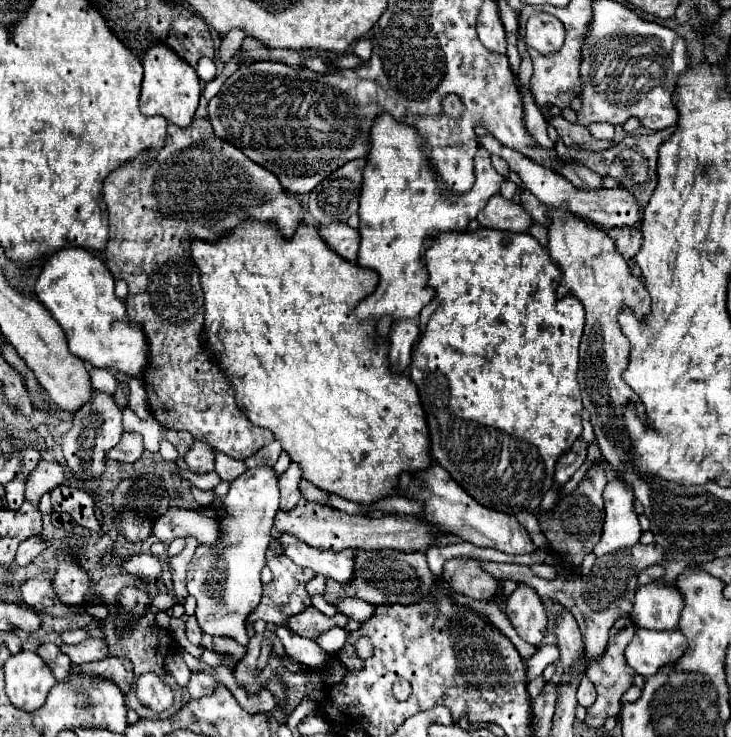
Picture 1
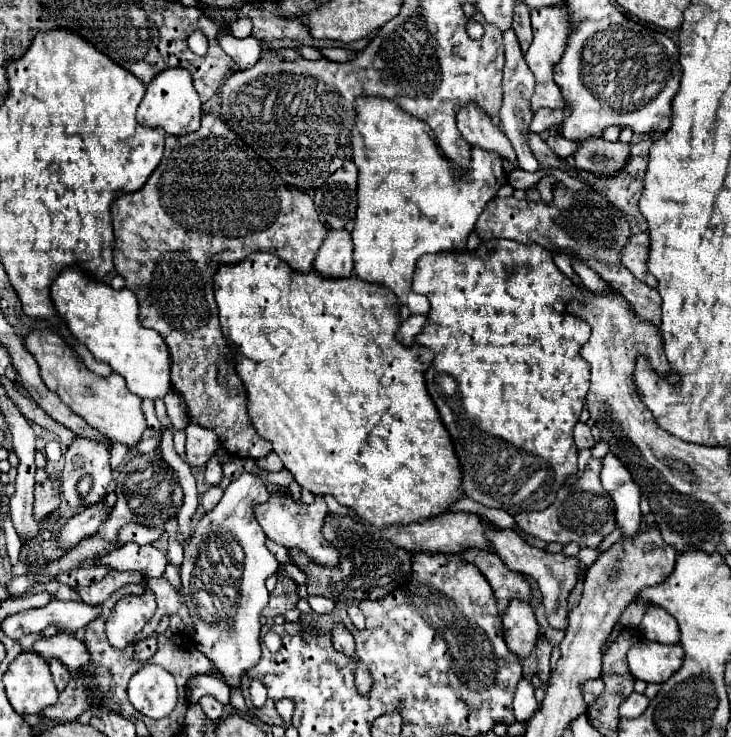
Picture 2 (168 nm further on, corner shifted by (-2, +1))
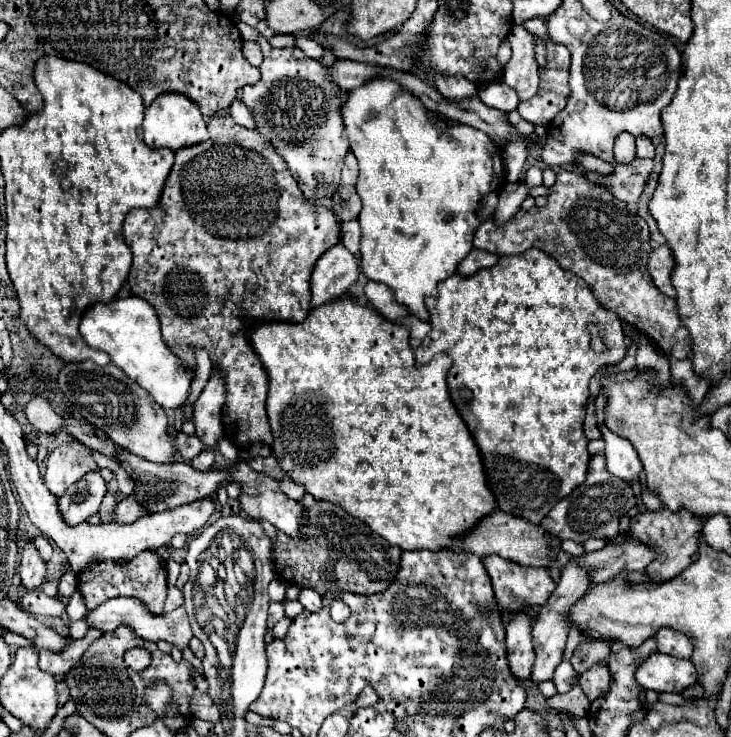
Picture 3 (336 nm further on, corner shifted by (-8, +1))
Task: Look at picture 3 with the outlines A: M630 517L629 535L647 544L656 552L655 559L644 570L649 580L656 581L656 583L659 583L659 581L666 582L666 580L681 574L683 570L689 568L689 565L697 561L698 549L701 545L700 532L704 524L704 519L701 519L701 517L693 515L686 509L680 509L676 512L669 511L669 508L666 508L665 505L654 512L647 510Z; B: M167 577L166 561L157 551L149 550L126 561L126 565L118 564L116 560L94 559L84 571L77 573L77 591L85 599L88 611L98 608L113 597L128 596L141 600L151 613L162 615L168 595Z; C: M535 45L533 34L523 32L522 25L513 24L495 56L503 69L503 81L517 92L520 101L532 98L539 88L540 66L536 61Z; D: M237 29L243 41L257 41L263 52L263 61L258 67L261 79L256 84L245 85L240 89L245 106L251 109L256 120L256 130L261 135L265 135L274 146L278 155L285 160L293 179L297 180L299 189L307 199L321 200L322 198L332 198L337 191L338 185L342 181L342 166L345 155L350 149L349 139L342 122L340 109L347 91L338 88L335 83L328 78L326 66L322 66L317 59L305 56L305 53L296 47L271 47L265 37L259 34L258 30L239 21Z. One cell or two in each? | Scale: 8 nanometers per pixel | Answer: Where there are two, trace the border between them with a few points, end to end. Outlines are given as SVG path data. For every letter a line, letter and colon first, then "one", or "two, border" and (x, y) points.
A: one
B: one
C: two, border (507, 39), (512, 50), (510, 57), (502, 68)
D: one

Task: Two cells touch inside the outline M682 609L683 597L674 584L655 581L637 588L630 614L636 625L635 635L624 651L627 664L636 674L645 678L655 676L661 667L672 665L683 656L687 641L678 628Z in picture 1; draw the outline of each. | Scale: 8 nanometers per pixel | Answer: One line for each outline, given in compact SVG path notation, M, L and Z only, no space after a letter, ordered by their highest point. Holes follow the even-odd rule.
M655 581L637 588L630 616L636 628L669 632L678 628L682 609L683 597L676 586Z
M636 628L624 655L627 664L642 677L655 676L665 665L672 665L683 656L687 641L679 628L661 632Z

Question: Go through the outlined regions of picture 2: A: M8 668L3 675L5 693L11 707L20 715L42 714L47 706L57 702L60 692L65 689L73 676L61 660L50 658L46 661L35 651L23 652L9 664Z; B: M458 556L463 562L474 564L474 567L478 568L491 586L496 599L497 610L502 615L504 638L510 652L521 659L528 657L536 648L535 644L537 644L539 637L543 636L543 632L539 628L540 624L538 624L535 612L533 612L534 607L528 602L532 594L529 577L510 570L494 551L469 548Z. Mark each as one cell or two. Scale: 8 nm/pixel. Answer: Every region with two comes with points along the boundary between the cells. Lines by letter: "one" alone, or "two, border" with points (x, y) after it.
A: two, border (48, 661), (48, 668), (54, 686), (59, 692)
B: two, border (527, 601), (515, 598), (501, 614)

